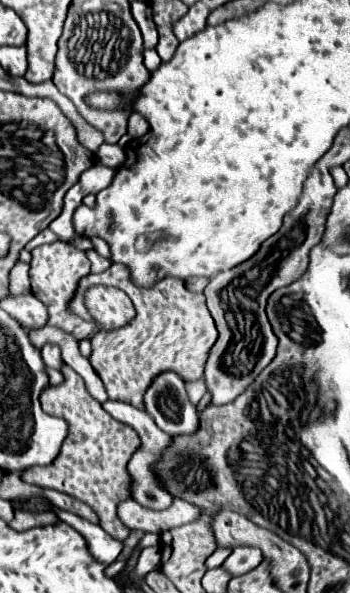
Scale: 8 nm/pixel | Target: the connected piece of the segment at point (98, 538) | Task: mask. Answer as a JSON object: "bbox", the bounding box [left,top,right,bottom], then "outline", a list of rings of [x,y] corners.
{"bbox":[53,508,121,564],"outline":[[[53,508],[53,512],[59,516],[59,520],[63,520],[65,524],[69,524],[73,530],[77,530],[85,542],[87,542],[87,548],[91,552],[91,556],[101,562],[101,564],[111,564],[117,554],[121,552],[121,542],[115,540],[115,538],[109,538],[107,532],[101,532],[99,524],[91,524],[87,520],[81,520],[79,516],[75,514],[69,514],[69,512],[61,512],[59,508]]]}

